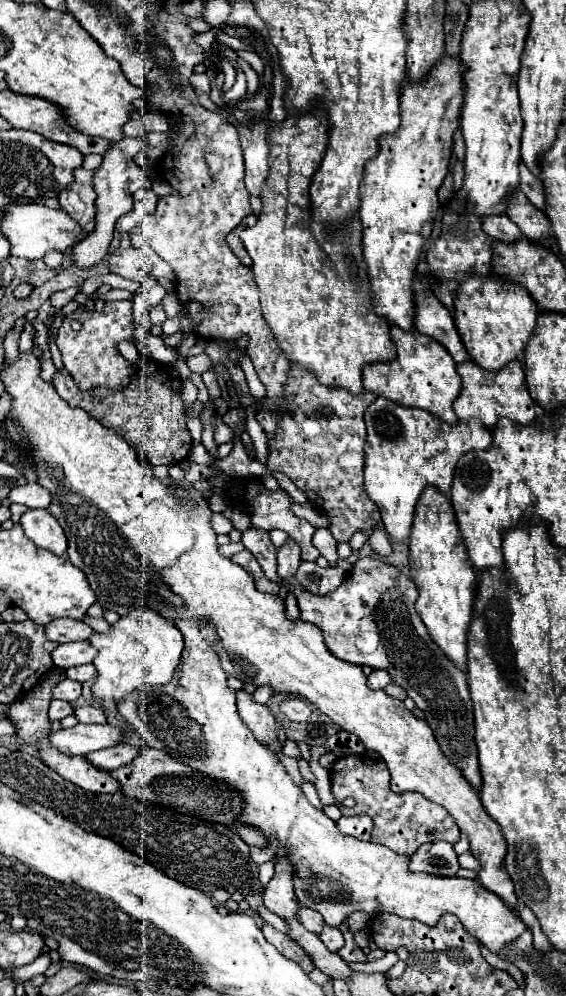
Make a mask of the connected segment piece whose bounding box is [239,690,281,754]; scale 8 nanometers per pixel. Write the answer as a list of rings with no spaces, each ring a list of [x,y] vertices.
[[[239,690],[239,716],[249,726],[249,730],[261,738],[275,754],[281,752],[281,744],[275,732],[275,716],[269,712],[267,706],[257,704],[253,696],[245,690]]]

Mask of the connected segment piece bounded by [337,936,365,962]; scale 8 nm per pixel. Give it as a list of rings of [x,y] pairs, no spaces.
[[[351,936],[347,942],[349,942],[349,944],[345,944],[337,954],[339,954],[345,962],[365,962],[365,954],[363,954],[363,950],[355,944],[353,936]]]

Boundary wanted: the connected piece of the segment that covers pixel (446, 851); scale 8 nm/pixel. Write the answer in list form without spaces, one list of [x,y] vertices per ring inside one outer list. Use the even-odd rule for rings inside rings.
[[[433,842],[433,844],[423,844],[411,856],[409,870],[435,876],[455,876],[455,872],[459,870],[459,862],[449,842]]]

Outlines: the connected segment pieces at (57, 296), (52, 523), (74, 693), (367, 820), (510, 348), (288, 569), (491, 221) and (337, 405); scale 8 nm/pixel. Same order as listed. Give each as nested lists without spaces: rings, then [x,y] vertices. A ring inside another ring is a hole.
[[[71,288],[71,290],[65,290],[65,292],[55,292],[55,294],[51,294],[51,302],[53,302],[53,308],[51,308],[51,314],[55,314],[61,306],[65,306],[73,296],[77,294],[77,290],[75,288]]]
[[[27,510],[21,516],[21,526],[27,538],[41,550],[49,550],[57,556],[63,556],[67,550],[67,538],[59,522],[51,516],[49,510]]]
[[[69,678],[59,682],[53,690],[53,698],[65,700],[65,702],[75,702],[79,696],[81,696],[81,684],[75,680],[69,680]]]
[[[357,814],[357,816],[341,816],[337,820],[337,828],[353,838],[369,840],[371,830],[373,830],[373,818],[367,814]]]
[[[493,276],[493,278],[469,278],[469,282],[463,282],[455,294],[455,326],[459,330],[459,336],[467,348],[469,358],[479,368],[489,370],[489,372],[503,370],[509,362],[517,360],[523,354],[523,350],[525,350],[533,330],[535,330],[537,316],[539,316],[539,308],[533,302],[533,298],[529,298],[529,292],[513,282],[503,282],[497,276]]]
[[[289,540],[285,546],[277,550],[277,562],[279,562],[279,578],[281,582],[291,582],[293,574],[297,572],[301,558],[299,558],[299,546]]]
[[[501,214],[497,218],[485,218],[485,232],[499,242],[517,242],[523,238],[519,226],[511,222],[507,214]]]
[[[291,366],[285,394],[289,398],[289,414],[281,420],[277,438],[269,440],[267,466],[273,472],[287,474],[313,504],[321,504],[329,518],[327,530],[337,542],[349,542],[357,530],[365,532],[381,520],[377,506],[363,488],[363,446],[367,438],[363,414],[375,394],[353,396],[347,390],[319,386],[317,378],[299,366]]]

